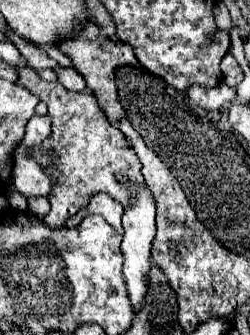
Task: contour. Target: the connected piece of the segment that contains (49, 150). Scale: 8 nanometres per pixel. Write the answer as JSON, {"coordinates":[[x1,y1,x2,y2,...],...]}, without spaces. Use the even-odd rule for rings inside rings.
{"coordinates":[[28,66,18,68,18,72,18,82,26,90,34,92,48,106,48,116,52,120,50,136,40,146,30,148,30,156,38,160,40,168,52,170,52,192,48,194,52,210,42,220,52,226,64,226,66,218,84,210,88,200,98,192,106,192,124,208,130,208,134,188,144,186,144,178,140,174,140,160,136,152,126,144,122,132,110,126,106,114,98,106,96,96,90,92,70,92,58,82,44,82,40,80,38,72],[118,172,124,174,130,184,118,182]]}

